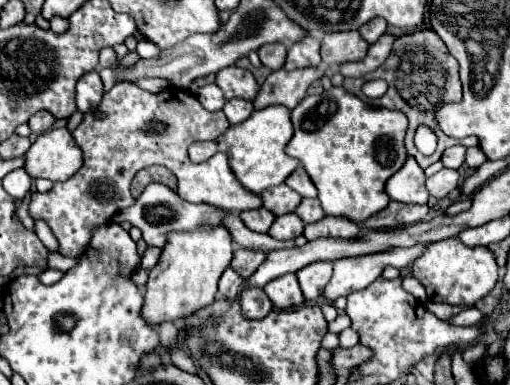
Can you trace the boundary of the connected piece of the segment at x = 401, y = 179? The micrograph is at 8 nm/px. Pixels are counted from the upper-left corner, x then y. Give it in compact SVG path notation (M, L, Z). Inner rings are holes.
M407 156L403 168L387 180L385 186L391 200L405 204L427 204L429 194L425 188L425 174L415 158Z

